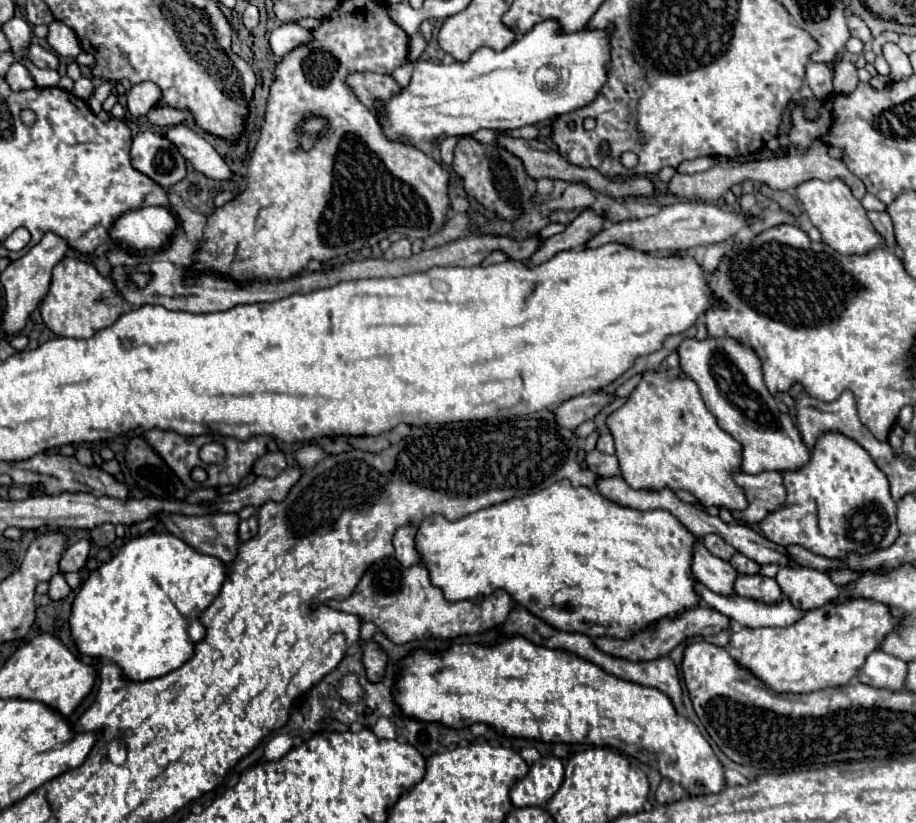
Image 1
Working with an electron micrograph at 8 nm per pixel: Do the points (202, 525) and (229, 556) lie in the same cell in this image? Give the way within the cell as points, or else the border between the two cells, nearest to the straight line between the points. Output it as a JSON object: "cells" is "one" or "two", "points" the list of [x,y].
{"cells":"one","points":[[227,556]]}

